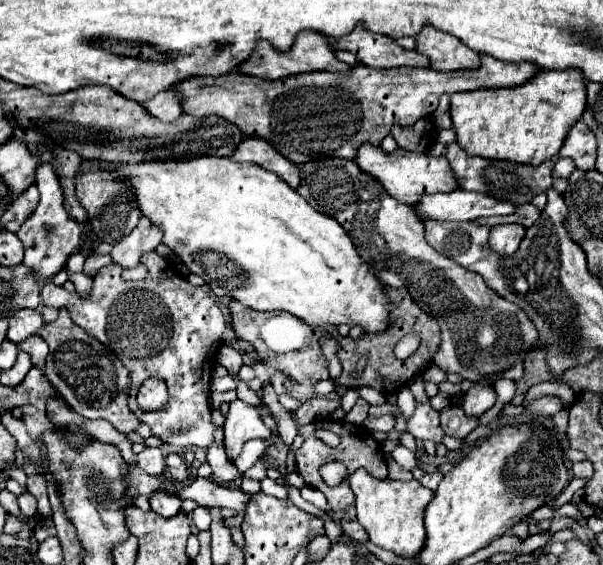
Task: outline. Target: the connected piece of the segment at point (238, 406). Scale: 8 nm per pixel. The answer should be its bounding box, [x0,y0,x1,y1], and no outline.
[223,398,271,460]

